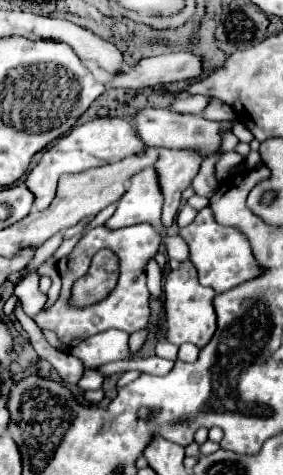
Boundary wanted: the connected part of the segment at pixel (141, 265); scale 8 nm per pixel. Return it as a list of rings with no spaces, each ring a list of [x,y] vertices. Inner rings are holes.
[[[137,224],[137,226],[129,226],[125,230],[115,230],[115,232],[105,230],[103,226],[93,228],[91,232],[87,232],[77,242],[73,252],[67,256],[67,262],[65,262],[65,258],[61,258],[57,262],[57,270],[59,270],[61,280],[63,280],[61,296],[49,310],[41,310],[33,320],[37,322],[39,328],[53,330],[61,342],[71,344],[71,346],[77,344],[83,336],[93,336],[93,334],[103,332],[107,328],[121,328],[129,334],[139,330],[139,328],[145,328],[149,324],[149,290],[147,290],[147,284],[145,284],[145,278],[147,278],[145,276],[145,266],[157,254],[159,244],[161,244],[161,236],[151,224]],[[101,248],[109,248],[119,258],[121,272],[119,272],[117,286],[101,302],[95,302],[91,306],[83,306],[83,308],[71,306],[69,300],[71,300],[73,282],[89,270],[89,260]]]

